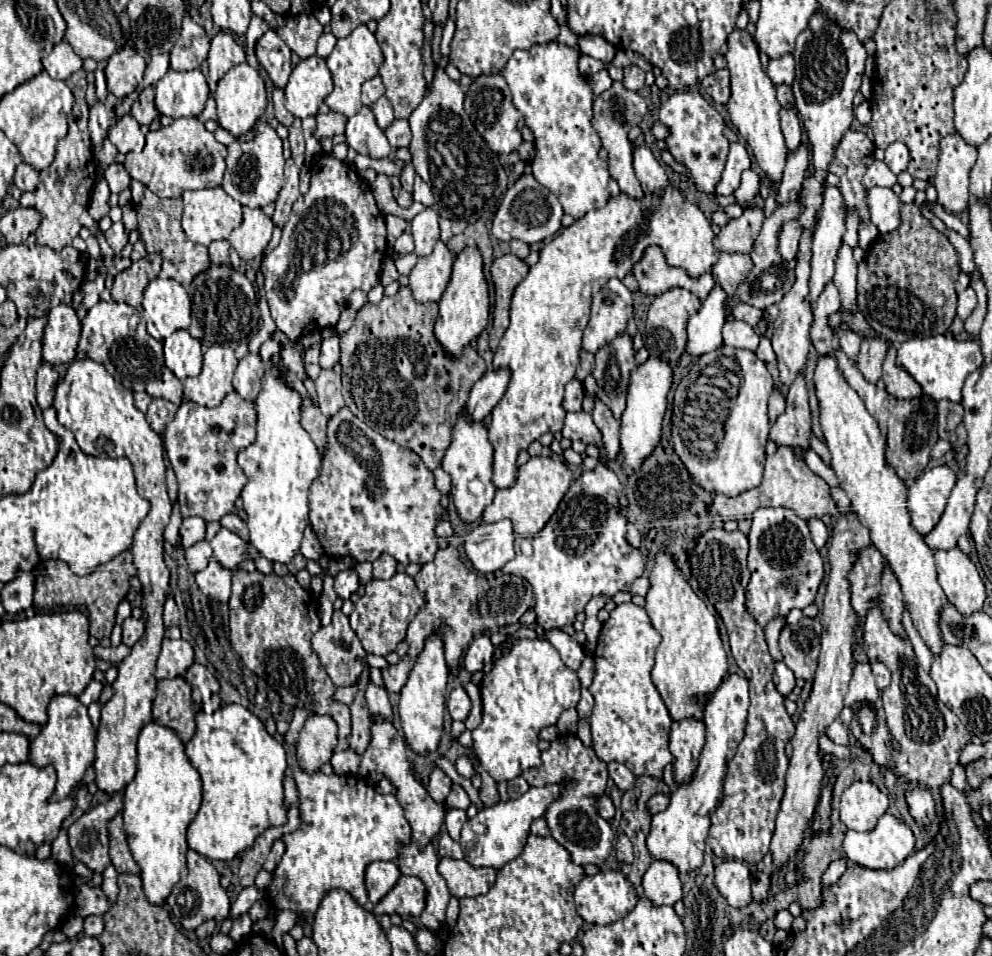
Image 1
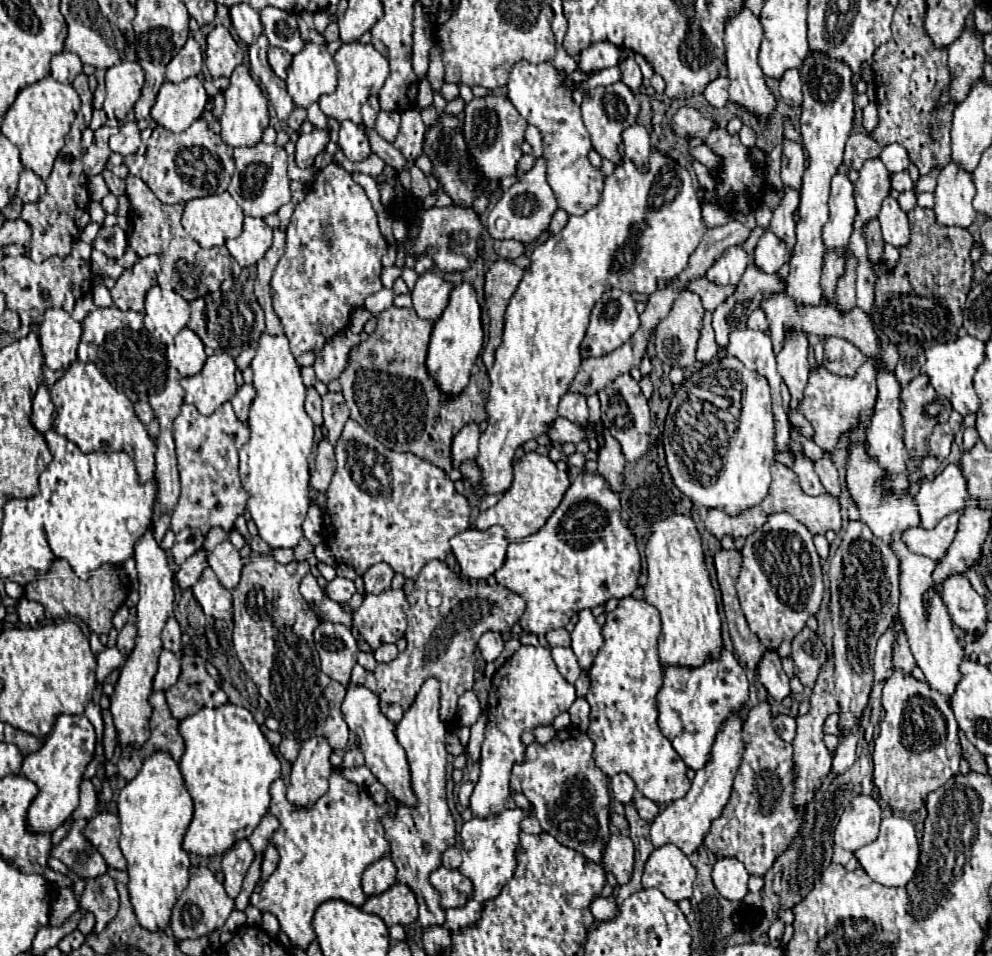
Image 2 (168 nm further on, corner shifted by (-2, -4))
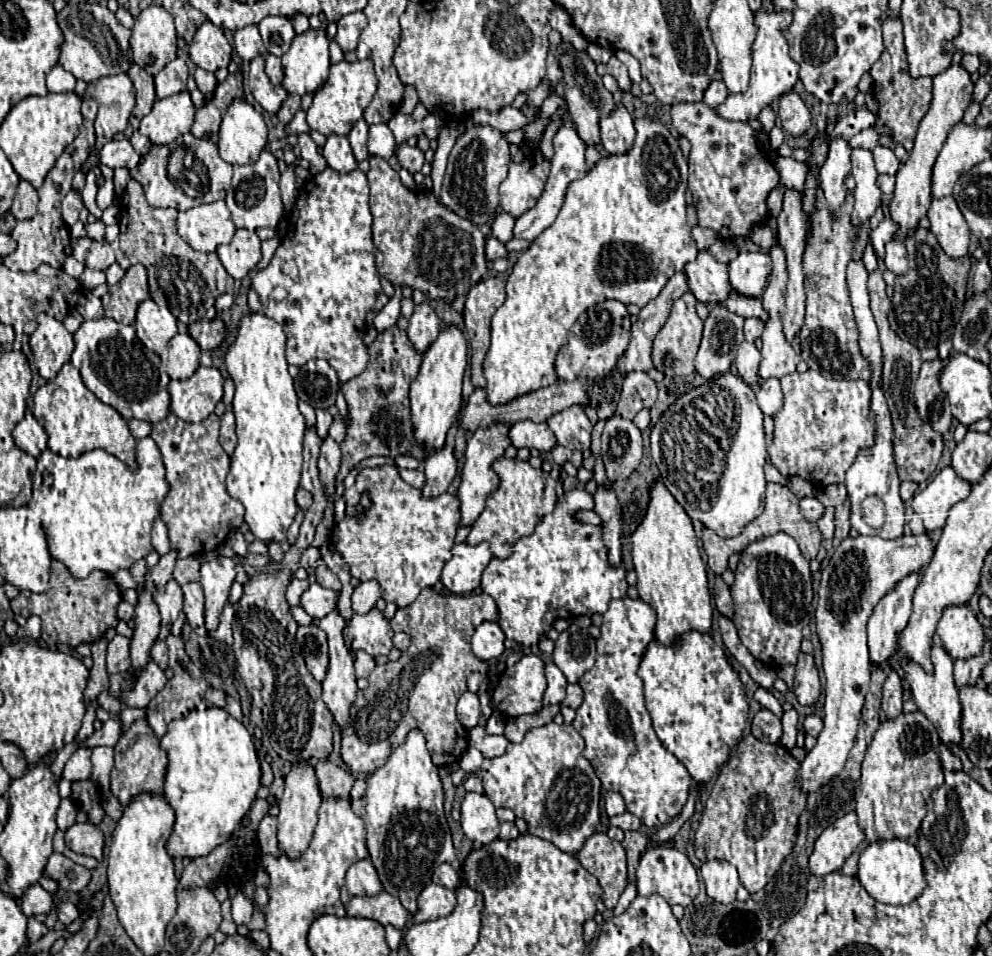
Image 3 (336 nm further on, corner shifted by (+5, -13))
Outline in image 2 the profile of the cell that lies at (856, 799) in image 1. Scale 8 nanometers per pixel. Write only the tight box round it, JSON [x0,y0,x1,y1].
[834,794,882,852]

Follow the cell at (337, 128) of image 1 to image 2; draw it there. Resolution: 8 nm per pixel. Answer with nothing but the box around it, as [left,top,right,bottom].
[296,128,330,168]

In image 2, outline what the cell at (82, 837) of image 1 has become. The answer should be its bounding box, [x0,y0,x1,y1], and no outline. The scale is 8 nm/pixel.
[50,820,108,878]

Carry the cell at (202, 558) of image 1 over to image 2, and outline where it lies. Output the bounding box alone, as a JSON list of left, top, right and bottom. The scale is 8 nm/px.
[176,548,210,588]

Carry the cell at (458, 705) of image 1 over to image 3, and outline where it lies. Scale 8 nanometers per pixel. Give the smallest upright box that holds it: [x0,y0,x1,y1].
[457,691,483,729]

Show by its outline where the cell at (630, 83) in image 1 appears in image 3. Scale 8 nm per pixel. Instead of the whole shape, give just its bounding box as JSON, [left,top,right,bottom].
[607,57,631,91]

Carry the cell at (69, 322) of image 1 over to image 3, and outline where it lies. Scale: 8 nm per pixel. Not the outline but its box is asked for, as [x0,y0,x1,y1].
[29,313,73,379]

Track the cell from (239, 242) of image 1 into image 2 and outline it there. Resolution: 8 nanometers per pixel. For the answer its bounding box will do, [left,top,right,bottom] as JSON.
[226,218,272,266]

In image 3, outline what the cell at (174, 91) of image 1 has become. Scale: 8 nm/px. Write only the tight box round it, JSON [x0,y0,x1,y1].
[139,91,195,145]

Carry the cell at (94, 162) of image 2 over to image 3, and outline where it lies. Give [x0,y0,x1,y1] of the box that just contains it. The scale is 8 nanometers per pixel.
[61,191,83,225]

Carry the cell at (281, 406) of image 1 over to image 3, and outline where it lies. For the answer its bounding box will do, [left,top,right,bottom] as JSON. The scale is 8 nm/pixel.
[225,313,305,541]

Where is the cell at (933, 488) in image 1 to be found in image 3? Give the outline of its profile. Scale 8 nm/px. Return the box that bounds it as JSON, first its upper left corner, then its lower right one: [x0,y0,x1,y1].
[913,467,971,533]

